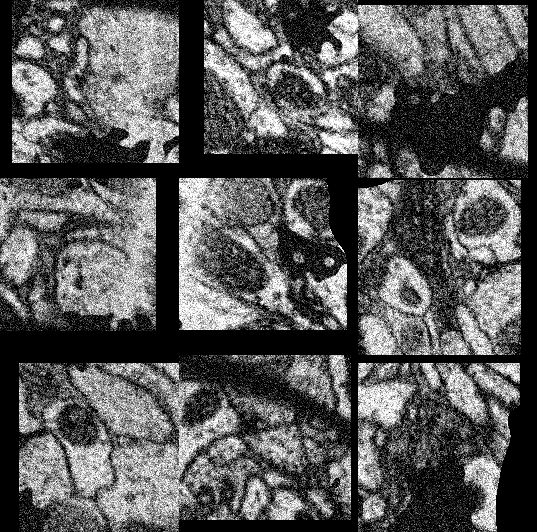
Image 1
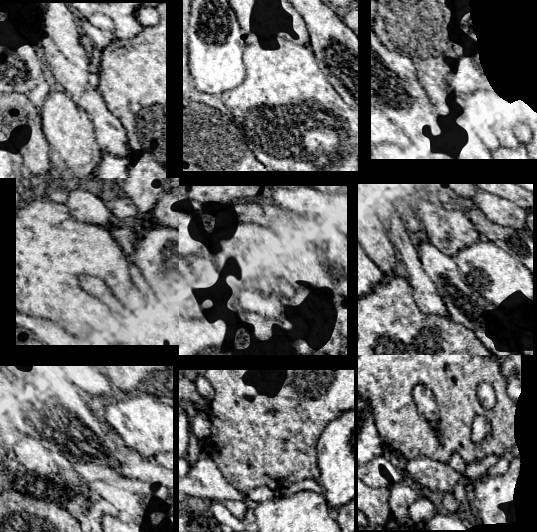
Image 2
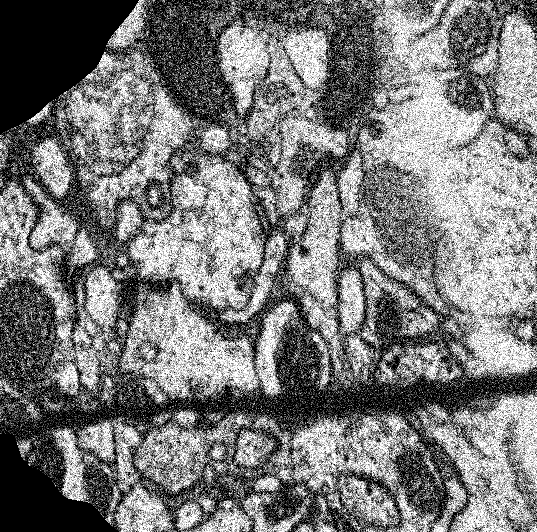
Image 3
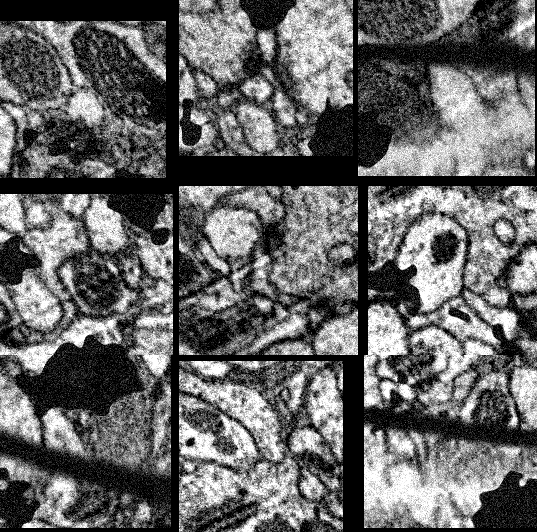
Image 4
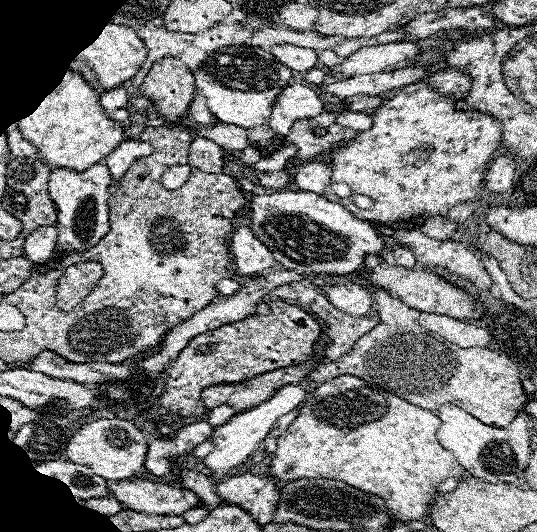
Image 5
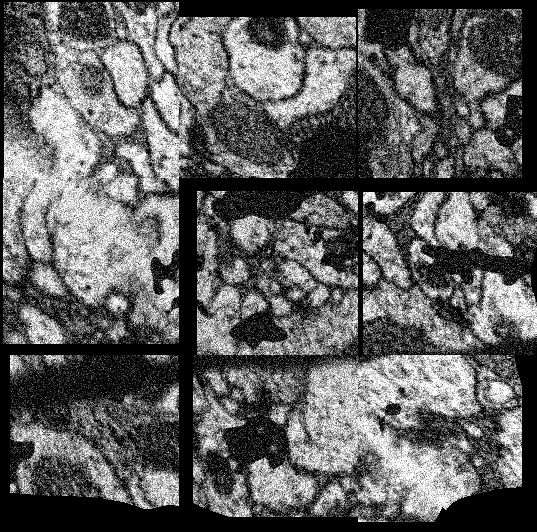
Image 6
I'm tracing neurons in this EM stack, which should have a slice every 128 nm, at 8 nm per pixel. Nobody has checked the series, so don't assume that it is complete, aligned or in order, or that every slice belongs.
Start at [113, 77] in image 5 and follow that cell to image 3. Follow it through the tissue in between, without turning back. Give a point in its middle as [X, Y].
[143, 524]

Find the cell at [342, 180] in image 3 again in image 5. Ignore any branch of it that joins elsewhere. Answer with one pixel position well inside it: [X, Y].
[466, 335]

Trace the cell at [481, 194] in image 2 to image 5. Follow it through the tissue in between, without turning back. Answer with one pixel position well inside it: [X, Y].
[105, 507]

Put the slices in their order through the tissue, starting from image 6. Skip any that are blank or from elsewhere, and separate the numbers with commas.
6, 4, 2, 1, 5, 3

